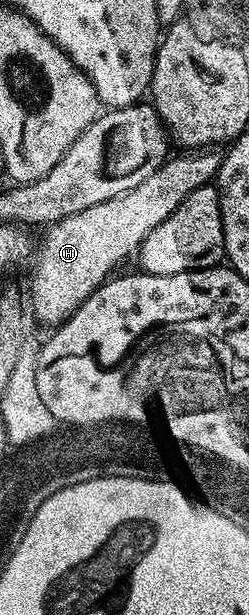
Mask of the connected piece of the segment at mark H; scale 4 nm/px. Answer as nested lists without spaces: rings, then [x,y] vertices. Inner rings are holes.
[[[202,148],[197,152],[178,153],[182,154],[176,155],[175,153],[167,157],[166,163],[156,168],[152,176],[147,176],[143,182],[136,184],[136,188],[120,196],[112,196],[112,200],[104,200],[104,204],[92,204],[92,208],[84,208],[84,212],[64,216],[59,222],[49,223],[45,227],[46,235],[42,238],[42,247],[39,250],[37,247],[36,257],[33,259],[33,262],[35,261],[34,275],[30,278],[30,294],[28,290],[28,306],[33,317],[35,314],[40,321],[47,322],[50,328],[65,322],[86,303],[88,296],[92,296],[102,287],[102,283],[119,269],[117,266],[129,254],[131,257],[137,251],[142,241],[148,236],[148,232],[156,228],[156,224],[168,220],[168,216],[172,216],[172,212],[176,212],[178,205],[189,194],[196,192],[196,188],[209,186],[217,179],[218,169],[222,166],[223,155],[221,153],[210,148]]]

